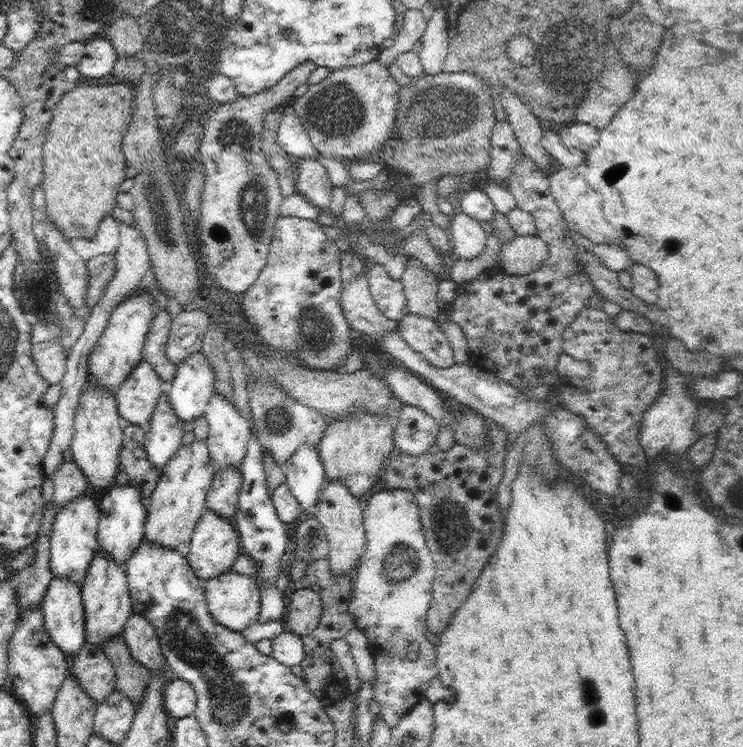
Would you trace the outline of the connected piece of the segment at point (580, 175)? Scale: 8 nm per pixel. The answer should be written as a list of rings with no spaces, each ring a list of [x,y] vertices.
[[[587,158],[578,167],[566,168],[562,163],[555,162],[549,177],[549,190],[557,202],[568,227],[584,235],[588,240],[597,244],[616,244],[621,246],[622,241],[616,229],[604,217],[604,199],[600,197],[586,181],[588,172]]]

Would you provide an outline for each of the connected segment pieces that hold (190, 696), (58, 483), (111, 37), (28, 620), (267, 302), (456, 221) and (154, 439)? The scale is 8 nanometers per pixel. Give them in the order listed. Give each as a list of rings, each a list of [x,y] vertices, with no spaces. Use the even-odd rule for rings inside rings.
[[[171,677],[164,690],[164,707],[170,716],[182,718],[195,712],[197,694],[190,682]]]
[[[62,462],[51,474],[54,482],[54,504],[59,509],[89,488],[88,480],[76,462]]]
[[[124,13],[110,23],[106,37],[116,50],[118,57],[136,56],[142,51],[145,38],[140,34],[139,24],[130,13]]]
[[[41,605],[28,607],[26,613],[19,617],[19,624],[8,647],[8,656],[8,686],[28,708],[28,712],[39,717],[46,709],[52,708],[56,693],[64,684],[70,669],[64,651],[52,641],[44,627]]]
[[[280,216],[275,220],[273,238],[268,250],[266,266],[258,280],[242,296],[236,310],[252,324],[255,334],[264,344],[286,352],[297,352],[297,363],[309,368],[340,370],[341,359],[347,359],[352,350],[351,326],[340,306],[343,281],[340,278],[342,251],[336,241],[328,238],[318,221],[296,216]]]
[[[465,212],[450,217],[452,234],[452,259],[472,260],[482,254],[487,242],[487,234],[480,221]]]
[[[165,389],[145,428],[144,448],[152,465],[162,470],[178,452],[183,435],[183,422],[170,405],[169,392]]]

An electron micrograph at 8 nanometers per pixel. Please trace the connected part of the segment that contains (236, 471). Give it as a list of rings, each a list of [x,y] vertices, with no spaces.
[[[228,466],[218,469],[214,474],[210,490],[206,494],[206,507],[234,521],[242,484],[241,468]]]

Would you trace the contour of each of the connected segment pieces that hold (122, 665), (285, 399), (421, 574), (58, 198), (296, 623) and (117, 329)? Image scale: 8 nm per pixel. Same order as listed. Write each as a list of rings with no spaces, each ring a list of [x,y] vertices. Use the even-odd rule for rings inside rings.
[[[114,635],[112,639],[104,641],[103,648],[106,656],[114,665],[117,683],[115,688],[124,693],[134,706],[140,705],[146,685],[152,679],[151,671],[141,665],[140,661],[130,653],[123,635]]]
[[[260,377],[256,384],[252,385],[249,402],[255,421],[254,428],[258,434],[258,441],[261,442],[263,454],[265,452],[272,454],[281,468],[302,443],[319,445],[328,426],[328,421],[320,412],[289,396],[289,393],[272,379]]]
[[[404,489],[379,490],[362,501],[362,512],[366,550],[360,557],[360,566],[353,573],[348,611],[355,620],[355,626],[368,637],[377,673],[374,700],[379,702],[380,714],[391,729],[424,696],[430,680],[439,676],[436,646],[425,637],[427,614],[433,595],[435,562],[424,536],[417,500],[412,492]]]
[[[80,82],[54,106],[43,144],[43,176],[47,217],[75,240],[95,238],[98,226],[117,205],[118,186],[126,179],[122,143],[132,120],[134,88],[125,83]]]
[[[310,588],[296,590],[289,600],[286,628],[297,635],[308,635],[317,628],[322,616],[320,594]]]
[[[148,292],[134,294],[118,304],[108,320],[108,326],[104,328],[102,336],[90,352],[88,358],[88,381],[96,381],[96,385],[102,385],[105,390],[116,394],[122,382],[126,381],[132,369],[142,360],[142,348],[146,334],[152,328],[154,320],[154,299]]]

